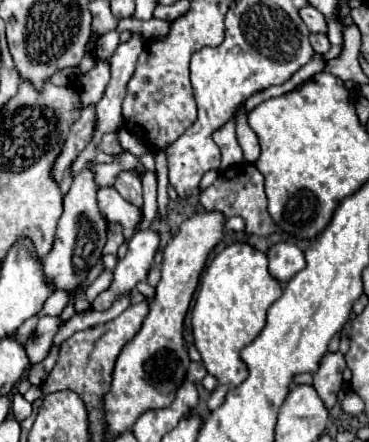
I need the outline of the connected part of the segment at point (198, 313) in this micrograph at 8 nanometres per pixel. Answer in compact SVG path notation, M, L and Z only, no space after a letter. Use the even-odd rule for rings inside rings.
M248 243L228 245L204 271L192 311L192 331L204 367L220 381L208 399L208 411L218 409L228 391L248 377L248 365L242 361L240 351L260 335L266 323L266 311L280 295L282 285L268 273L268 257Z

